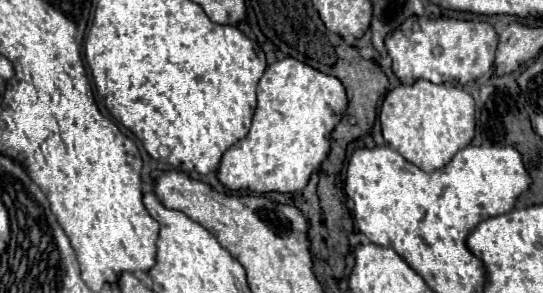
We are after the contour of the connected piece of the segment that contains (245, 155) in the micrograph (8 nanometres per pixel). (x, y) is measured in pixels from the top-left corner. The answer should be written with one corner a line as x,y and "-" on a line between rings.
294,58
266,68
258,82
258,106
250,134
232,144
218,168
218,180
232,192
298,192
330,150
330,134
346,110
346,92
338,78
326,76

